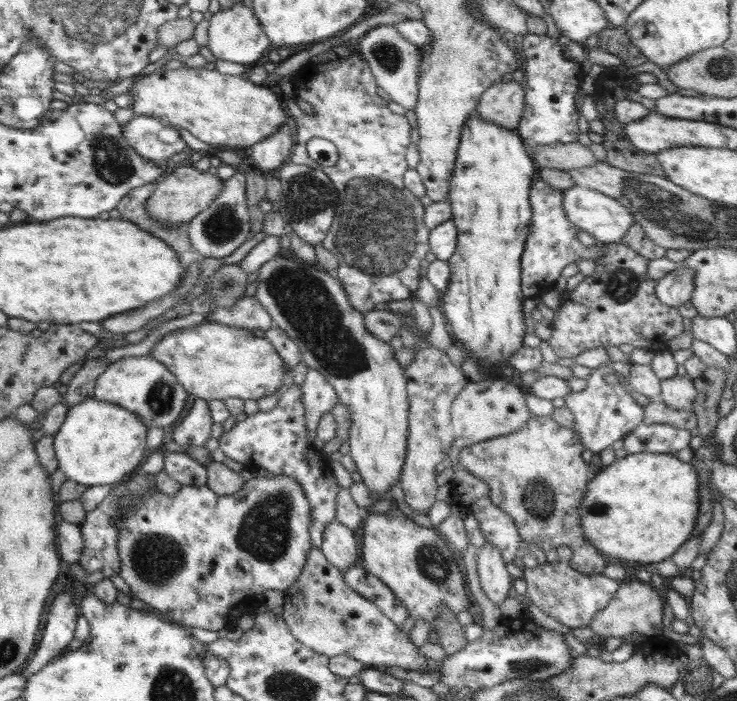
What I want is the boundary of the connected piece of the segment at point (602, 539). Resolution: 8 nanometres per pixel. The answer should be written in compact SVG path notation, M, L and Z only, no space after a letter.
M629 454L603 467L590 482L579 505L582 534L610 561L655 564L671 558L692 536L699 508L697 471L675 455Z

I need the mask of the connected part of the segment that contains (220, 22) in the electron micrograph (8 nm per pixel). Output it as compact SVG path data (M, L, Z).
M247 2L234 5L228 11L216 12L209 22L207 47L220 60L251 66L273 48L272 42L264 35L250 4Z

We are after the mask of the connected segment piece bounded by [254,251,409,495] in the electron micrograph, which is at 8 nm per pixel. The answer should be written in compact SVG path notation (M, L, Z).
M280 251L273 259L262 264L256 272L258 272L258 281L256 282L256 292L254 292L254 297L264 308L266 308L268 314L270 314L274 322L274 326L282 328L282 330L286 332L286 334L290 336L294 342L296 342L296 346L298 346L298 350L300 350L306 366L320 372L320 374L322 374L322 376L324 376L324 378L335 388L339 402L342 402L342 404L350 410L352 421L348 439L350 442L349 456L354 460L357 472L362 477L362 482L364 482L368 489L370 489L372 493L384 495L384 493L389 492L392 485L399 482L399 477L401 476L401 471L403 470L407 454L407 439L409 434L409 402L408 391L406 390L406 376L404 376L404 368L394 357L395 352L392 350L392 347L390 347L390 343L372 335L368 329L364 328L364 313L361 313L358 309L354 309L354 307L352 307L352 303L348 301L348 297L346 297L346 289L344 289L344 282L342 282L337 275L328 273L328 271L320 268L317 264L310 265L304 263L295 255L288 253L288 251Z

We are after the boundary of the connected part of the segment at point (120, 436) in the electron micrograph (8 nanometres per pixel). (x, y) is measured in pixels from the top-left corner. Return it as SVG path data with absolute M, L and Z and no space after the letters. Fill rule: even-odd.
M88 397L68 408L64 422L53 436L57 470L62 471L67 480L84 486L120 484L135 474L146 460L150 452L146 447L147 430L144 422L126 408Z

